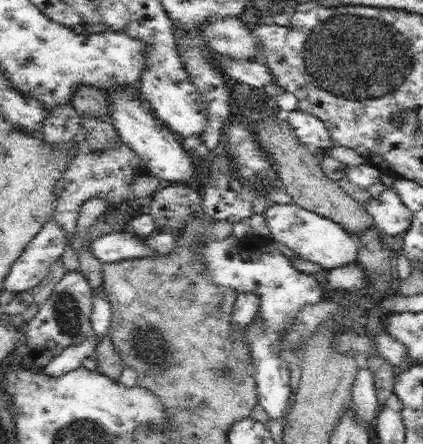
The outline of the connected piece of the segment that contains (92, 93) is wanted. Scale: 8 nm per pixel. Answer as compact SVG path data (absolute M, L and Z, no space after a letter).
M81 86L73 94L71 104L80 116L90 116L102 120L110 119L109 96L104 89Z

